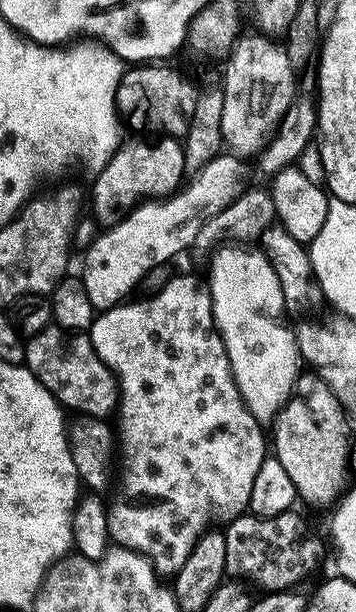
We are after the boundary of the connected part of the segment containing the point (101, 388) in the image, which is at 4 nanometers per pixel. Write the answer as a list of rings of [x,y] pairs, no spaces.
[[[51,325],[39,335],[29,336],[24,352],[25,366],[58,398],[67,412],[79,411],[79,416],[105,420],[120,403],[120,388],[109,365],[96,353],[89,334],[66,331]]]

